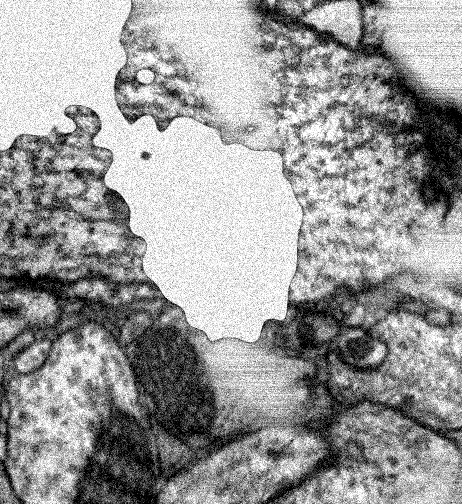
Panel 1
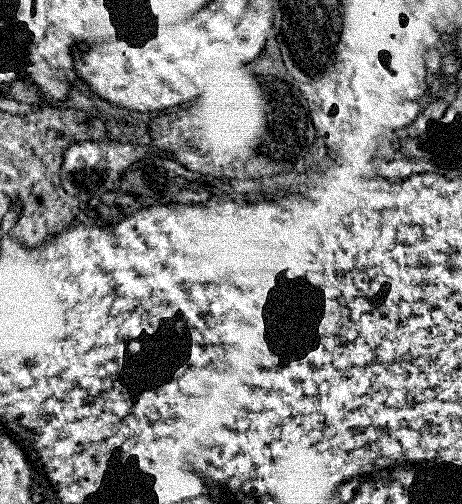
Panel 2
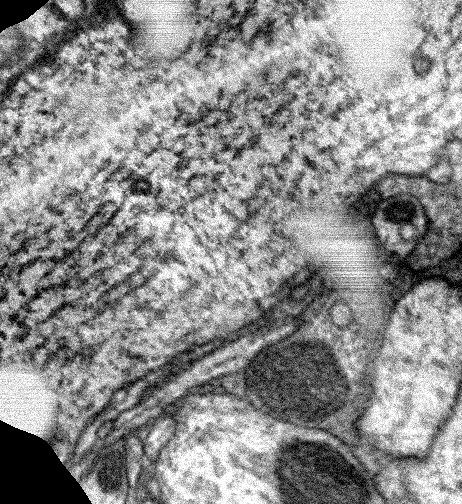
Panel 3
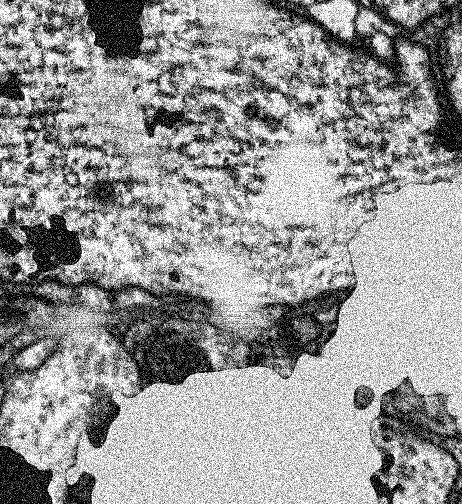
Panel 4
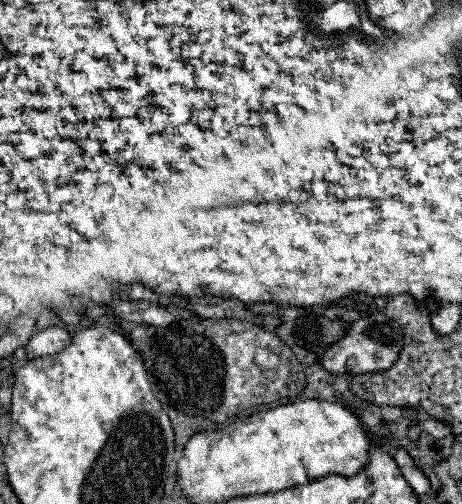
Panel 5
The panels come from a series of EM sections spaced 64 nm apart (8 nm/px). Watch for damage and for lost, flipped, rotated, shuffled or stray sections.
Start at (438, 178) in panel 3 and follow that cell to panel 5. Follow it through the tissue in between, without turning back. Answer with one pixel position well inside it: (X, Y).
(448, 318)

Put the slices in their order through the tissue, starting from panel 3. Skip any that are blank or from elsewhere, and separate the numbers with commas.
3, 5, 2, 4, 1

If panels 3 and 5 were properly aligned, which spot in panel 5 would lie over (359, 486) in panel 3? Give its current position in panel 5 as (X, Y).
(152, 484)

